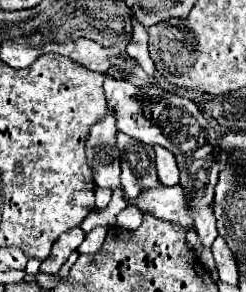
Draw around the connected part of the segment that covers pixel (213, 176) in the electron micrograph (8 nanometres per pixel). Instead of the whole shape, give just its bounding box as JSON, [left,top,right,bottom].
[103,78,221,248]

